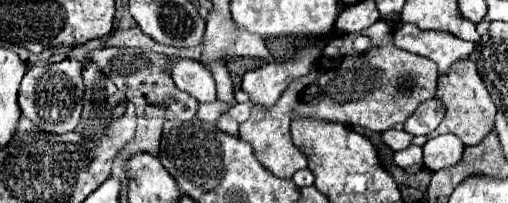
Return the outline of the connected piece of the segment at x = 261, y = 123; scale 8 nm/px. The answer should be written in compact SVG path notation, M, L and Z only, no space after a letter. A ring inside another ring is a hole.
M378 20L364 32L336 36L314 62L310 74L290 82L272 108L254 104L252 116L240 124L240 138L252 144L258 162L274 176L292 178L296 170L308 168L306 154L294 146L290 136L290 122L294 114L384 132L398 122L402 124L408 116L412 116L418 104L434 96L436 82L436 64L430 58L396 48L392 42L392 26L384 20ZM358 36L370 38L368 50L354 50L354 40ZM402 78L412 78L416 82L410 94L398 94L398 82L402 82Z

